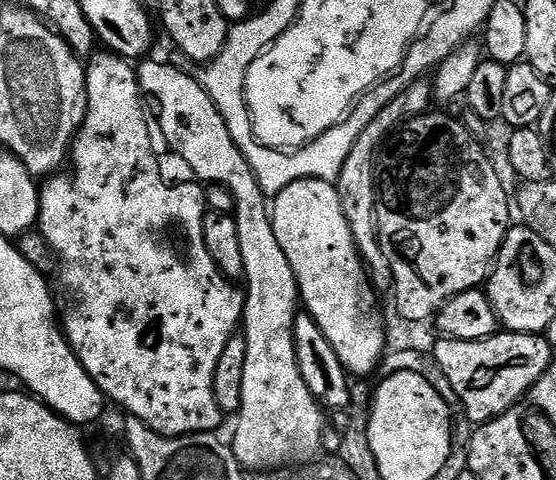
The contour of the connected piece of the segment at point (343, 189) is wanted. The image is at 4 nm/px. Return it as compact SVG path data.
M427 76L418 78L414 83L407 85L398 95L394 95L394 99L390 99L390 103L386 103L386 107L382 107L382 111L378 111L378 115L374 115L374 119L370 119L370 123L366 123L362 135L358 135L354 147L350 147L350 155L346 155L346 159L342 163L342 171L334 182L342 203L342 211L346 215L346 223L350 223L350 231L356 240L356 247L360 251L371 280L377 286L379 286L378 284L387 286L391 282L392 266L389 265L386 255L382 251L380 235L376 231L378 169L374 162L377 160L382 146L400 126L410 119L429 112L433 105L432 83Z

